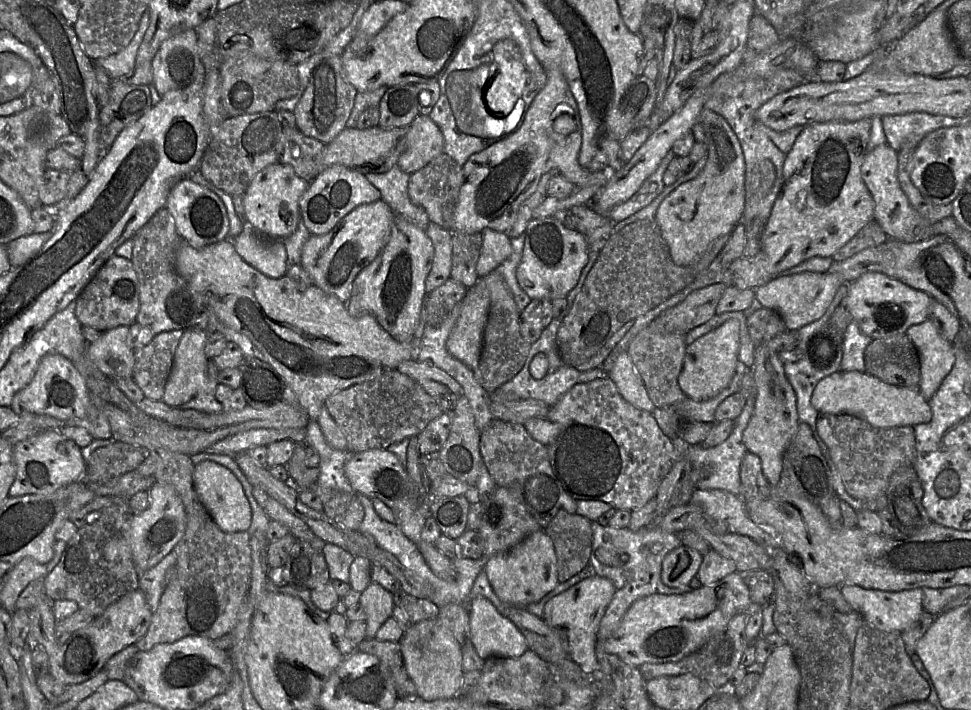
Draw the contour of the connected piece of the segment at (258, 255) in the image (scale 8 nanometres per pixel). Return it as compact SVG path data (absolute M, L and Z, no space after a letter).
M249 226L231 240L240 257L264 275L280 278L286 274L287 252L282 240L268 240Z

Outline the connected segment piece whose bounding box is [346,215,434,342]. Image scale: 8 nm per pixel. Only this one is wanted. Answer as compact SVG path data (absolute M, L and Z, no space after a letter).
M395 216L391 233L377 257L355 278L349 301L350 315L373 315L380 326L399 342L410 342L417 335L423 299L426 295L425 280L431 269L434 248L426 229L408 219Z

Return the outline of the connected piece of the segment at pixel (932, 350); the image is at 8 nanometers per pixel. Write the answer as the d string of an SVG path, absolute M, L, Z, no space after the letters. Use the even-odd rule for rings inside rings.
M930 318L911 326L906 335L919 353L920 393L927 401L930 401L953 368L955 362L954 345L939 333Z

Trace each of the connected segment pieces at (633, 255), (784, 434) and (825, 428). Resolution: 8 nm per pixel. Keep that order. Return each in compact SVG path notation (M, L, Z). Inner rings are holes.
M642 220L624 227L617 233L611 233L606 244L598 252L599 256L573 305L558 330L556 347L563 365L576 368L601 351L610 338L629 322L656 308L670 297L692 283L711 262L721 253L729 239L729 235L713 241L706 251L688 266L676 265L670 255L669 247L662 237L656 220Z
M768 342L756 346L755 362L751 369L757 394L752 418L743 433L743 442L748 452L761 459L764 476L772 487L780 482L783 455L800 424L796 395L785 375L780 353L770 350Z
M819 413L817 430L847 492L856 499L870 500L886 494L893 473L901 466L914 466L916 441L912 426L879 428L853 415Z

